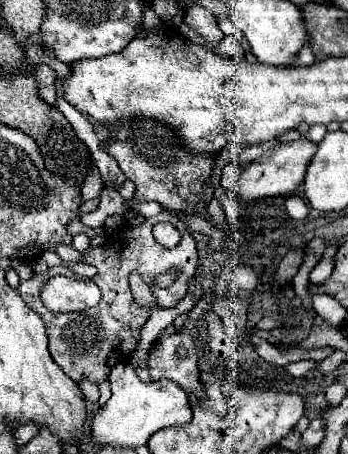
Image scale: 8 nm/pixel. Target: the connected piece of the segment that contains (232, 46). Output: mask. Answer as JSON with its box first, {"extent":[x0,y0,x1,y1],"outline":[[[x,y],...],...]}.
{"extent":[212,36,245,60],"outline":[[[225,36],[221,43],[212,47],[212,51],[223,57],[243,60],[245,58],[244,49],[240,42],[233,36]]]}

